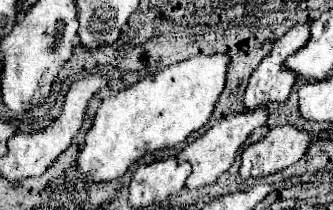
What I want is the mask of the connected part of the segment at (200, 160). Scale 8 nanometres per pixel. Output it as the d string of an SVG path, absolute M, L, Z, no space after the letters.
M260 106L260 108L254 108L254 110L242 110L238 114L230 114L230 116L222 118L206 134L202 134L192 144L188 144L178 154L178 158L182 162L190 162L192 164L192 174L186 180L186 188L202 188L202 186L214 184L216 178L234 164L234 160L238 156L238 150L246 142L246 138L250 136L250 132L254 128L258 128L258 126L264 126L266 118L268 118L268 108Z

